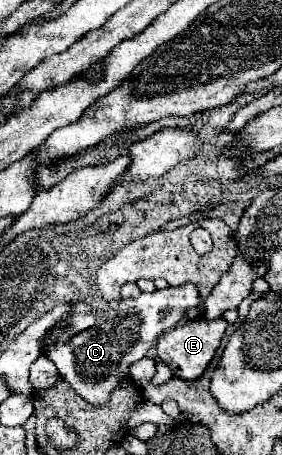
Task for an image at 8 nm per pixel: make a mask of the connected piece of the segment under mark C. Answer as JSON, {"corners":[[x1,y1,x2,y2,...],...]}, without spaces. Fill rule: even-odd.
{"corners":[[194,283,180,287,168,287,154,293,140,293,138,297,120,299,120,311,116,319,104,323,98,329,86,329,74,335,68,343,56,343,44,349,44,355,58,367,58,373,72,389,92,405,104,405,110,393,124,381,130,379,128,369,134,361,144,359,148,349,156,345,158,337,174,329,190,307,200,305,198,289]]}

